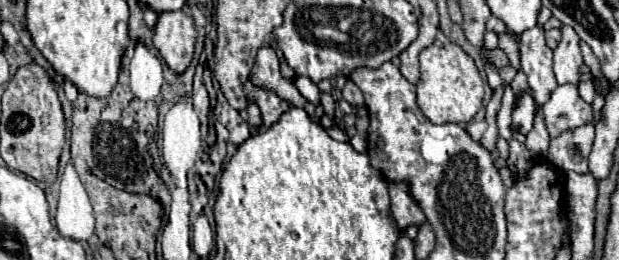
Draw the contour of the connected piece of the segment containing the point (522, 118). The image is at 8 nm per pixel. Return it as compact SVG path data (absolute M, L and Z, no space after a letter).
M526 90L520 98L518 98L518 104L512 112L512 126L520 132L520 134L528 134L532 130L532 122L534 122L534 114L536 112L536 104L534 104L534 98L532 94Z

